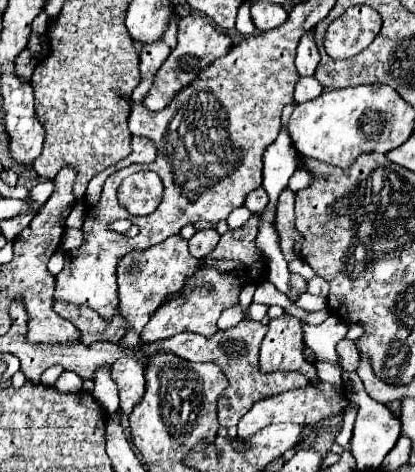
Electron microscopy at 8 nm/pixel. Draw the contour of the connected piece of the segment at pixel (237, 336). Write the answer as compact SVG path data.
M242 320L234 328L228 330L218 330L212 336L200 336L192 332L176 334L166 340L156 340L152 344L142 344L142 360L144 366L152 362L152 356L158 352L172 352L174 356L188 360L188 362L212 362L216 364L224 376L228 378L228 390L222 392L218 398L218 422L220 426L234 426L240 422L240 418L250 410L250 406L258 400L264 400L268 396L276 396L286 390L294 388L304 388L308 386L308 378L302 376L300 372L272 372L266 374L260 370L259 354L262 343L262 336L266 334L266 326L260 322L252 320Z

